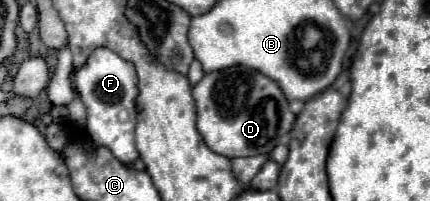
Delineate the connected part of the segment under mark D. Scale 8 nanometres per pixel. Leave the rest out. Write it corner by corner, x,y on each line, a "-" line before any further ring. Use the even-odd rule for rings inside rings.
235,66
225,68
219,72
207,72
199,84
193,86
193,98
197,102
197,128
201,136
205,138
205,144
227,158
239,158
239,156
255,156
255,154
269,154
279,140
289,134
295,114
289,110
289,102
283,96
283,90
279,84
275,84
271,78
263,76
261,72
255,72
253,68

